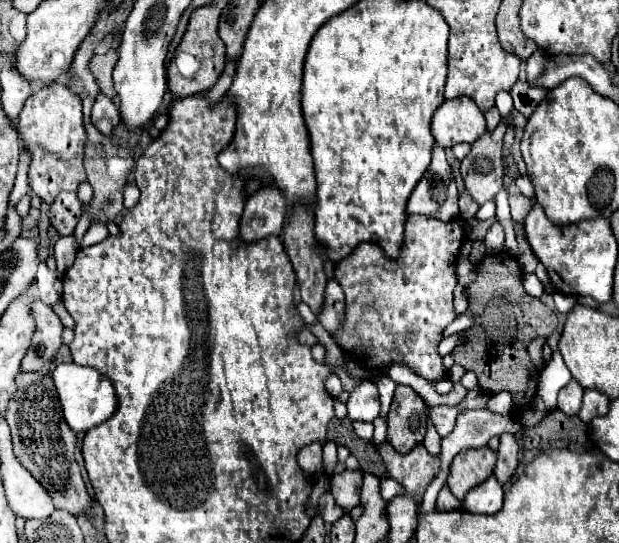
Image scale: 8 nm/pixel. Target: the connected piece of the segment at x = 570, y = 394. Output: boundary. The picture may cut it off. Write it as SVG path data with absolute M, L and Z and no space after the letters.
M571 379L571 383L567 383L561 391L559 391L559 409L567 415L577 415L581 409L581 399L583 399L583 387Z

